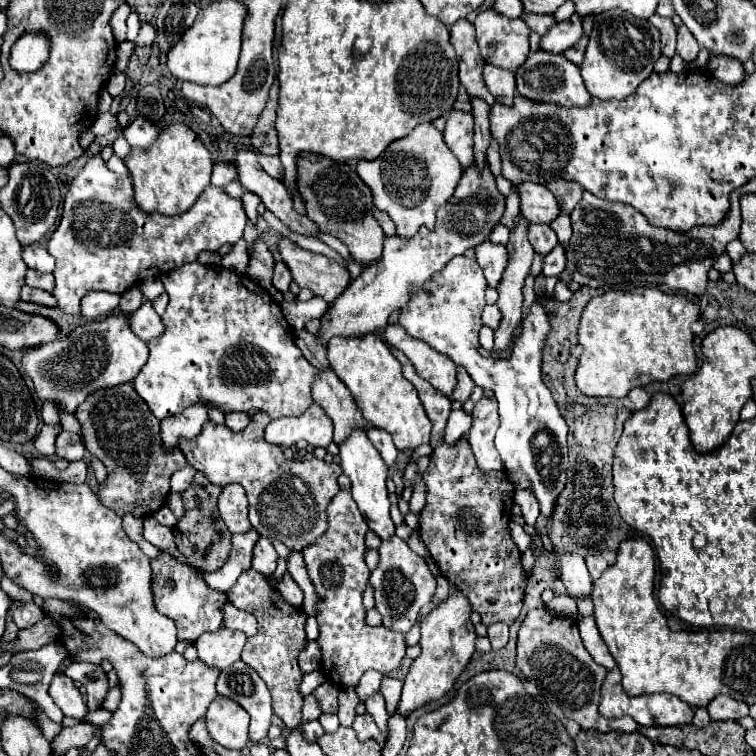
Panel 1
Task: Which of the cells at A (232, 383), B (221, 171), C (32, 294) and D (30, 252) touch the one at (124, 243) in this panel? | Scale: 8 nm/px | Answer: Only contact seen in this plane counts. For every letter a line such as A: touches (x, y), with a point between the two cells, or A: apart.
A: touches (177, 266)
B: touches (216, 186)
C: touches (56, 299)
D: touches (53, 258)

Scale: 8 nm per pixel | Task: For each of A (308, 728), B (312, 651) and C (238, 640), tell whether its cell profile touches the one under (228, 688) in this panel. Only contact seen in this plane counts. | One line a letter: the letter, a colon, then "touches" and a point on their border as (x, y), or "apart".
A: apart
B: apart
C: touches (230, 664)

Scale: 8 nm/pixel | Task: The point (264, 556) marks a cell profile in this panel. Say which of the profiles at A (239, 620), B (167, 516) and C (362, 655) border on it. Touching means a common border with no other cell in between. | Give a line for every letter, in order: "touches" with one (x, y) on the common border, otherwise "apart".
A: apart
B: apart
C: apart

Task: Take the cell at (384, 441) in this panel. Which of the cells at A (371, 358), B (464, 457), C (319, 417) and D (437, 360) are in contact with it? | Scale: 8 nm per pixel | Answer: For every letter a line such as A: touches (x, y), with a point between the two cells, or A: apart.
A: touches (389, 434)
B: apart
C: apart
D: apart

